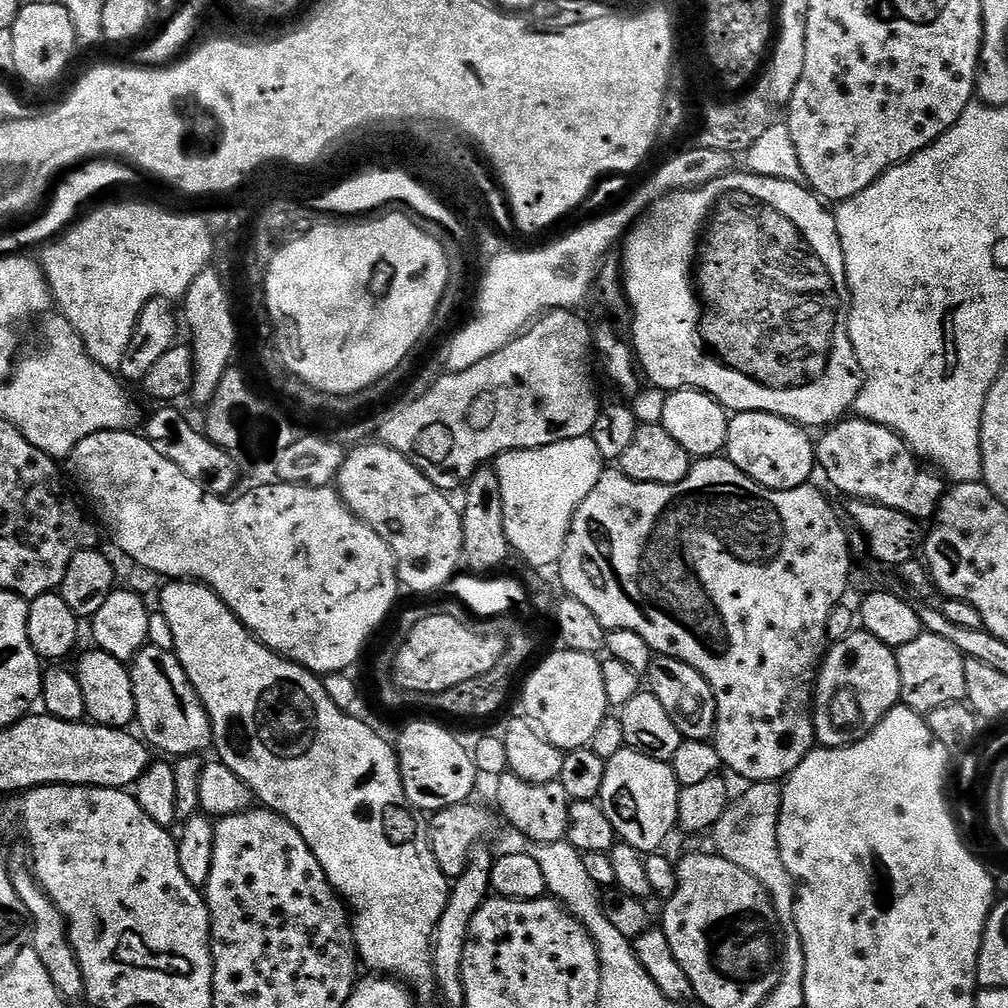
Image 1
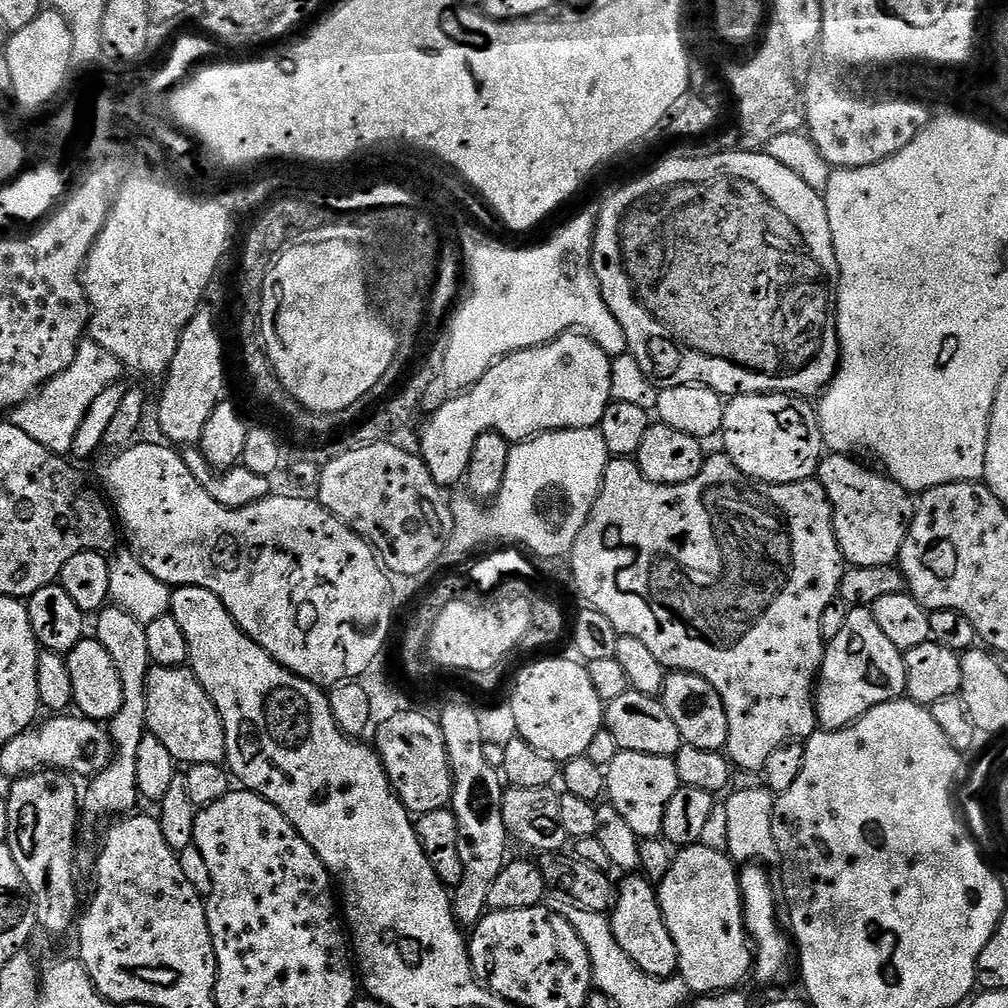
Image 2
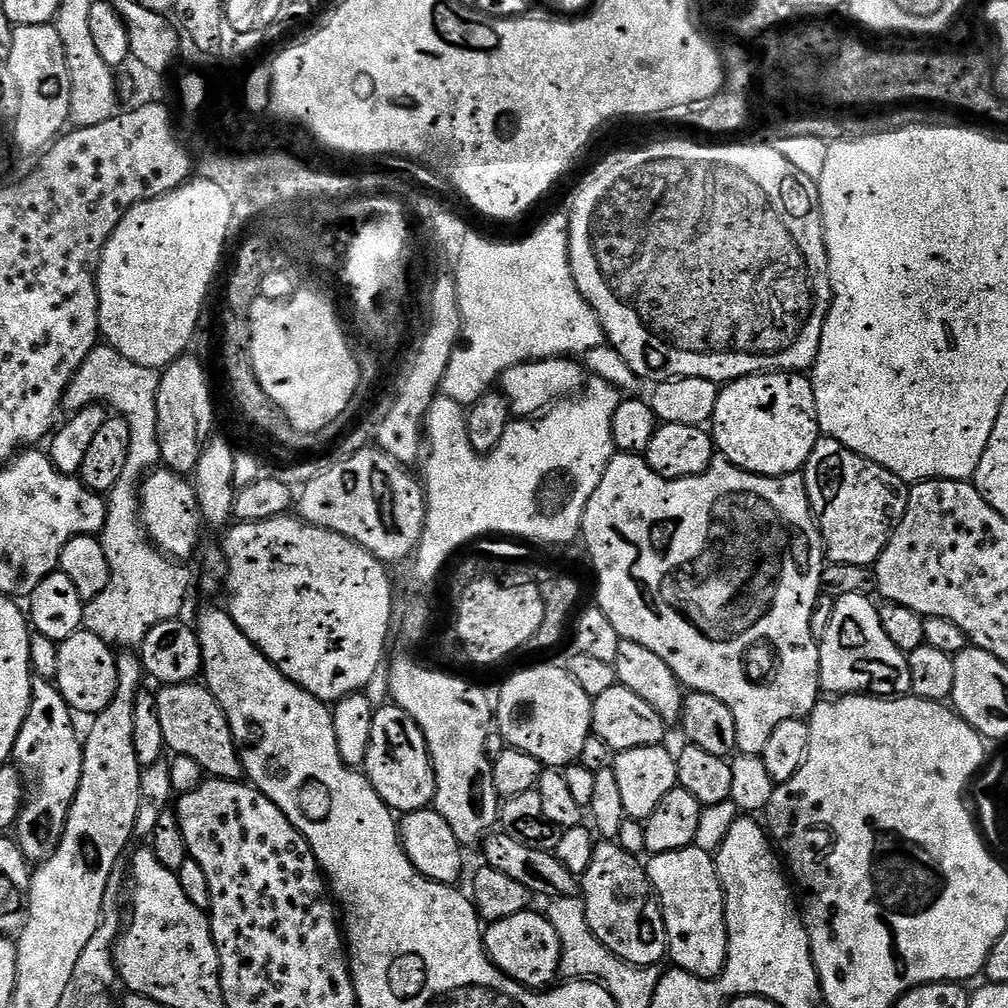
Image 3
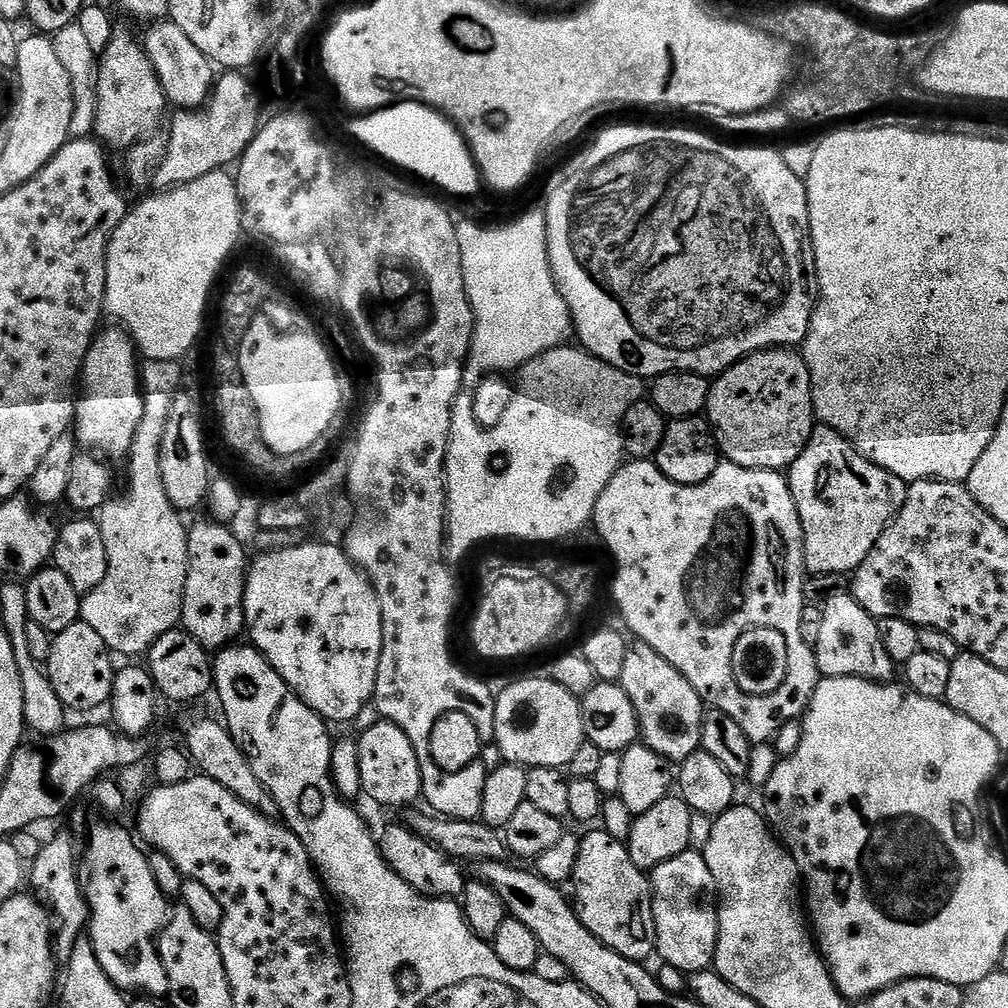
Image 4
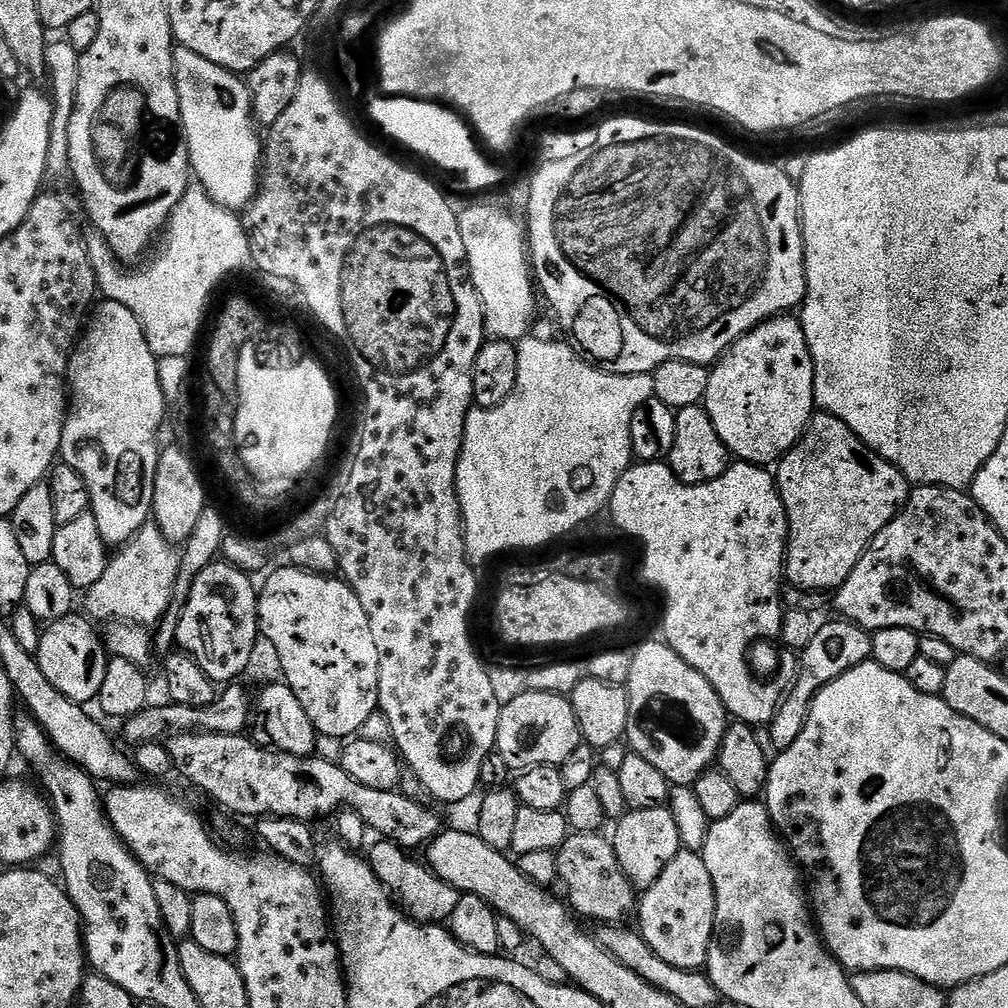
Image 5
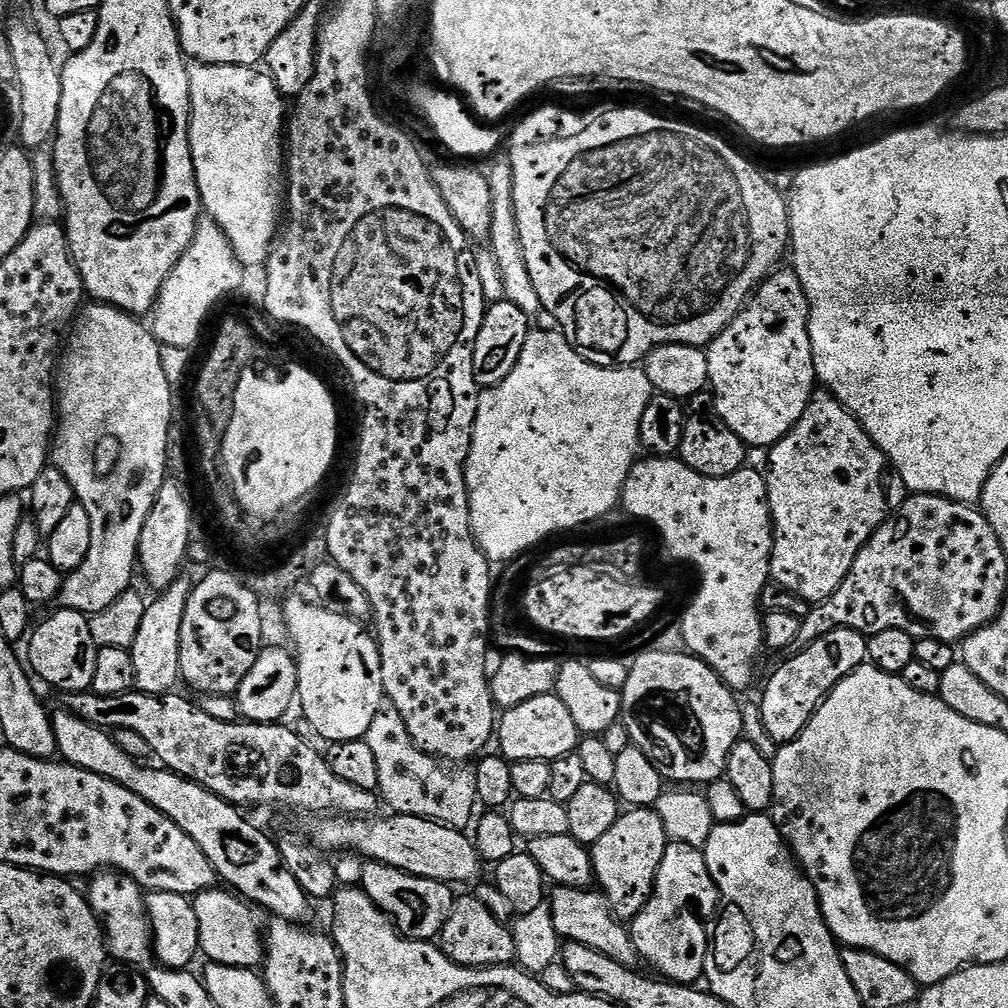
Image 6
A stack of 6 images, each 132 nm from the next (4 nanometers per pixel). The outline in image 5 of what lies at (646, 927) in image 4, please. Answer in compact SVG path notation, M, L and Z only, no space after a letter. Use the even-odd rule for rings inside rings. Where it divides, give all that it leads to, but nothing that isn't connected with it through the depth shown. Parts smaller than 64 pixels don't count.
M572 832L557 849L559 881L568 892L566 903L577 917L597 920L600 926L620 926L638 908L638 892L618 866L614 846L607 835L600 832Z

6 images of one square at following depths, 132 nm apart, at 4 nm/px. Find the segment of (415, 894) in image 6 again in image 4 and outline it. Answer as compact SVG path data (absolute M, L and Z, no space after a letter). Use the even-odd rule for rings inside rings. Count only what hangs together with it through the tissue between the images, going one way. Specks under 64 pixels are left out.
M407 823L388 824L384 828L384 833L379 833L378 843L382 858L420 896L426 896L430 900L456 900L463 897L466 875L459 863L452 857L446 855L441 848L426 842L413 828L409 828Z

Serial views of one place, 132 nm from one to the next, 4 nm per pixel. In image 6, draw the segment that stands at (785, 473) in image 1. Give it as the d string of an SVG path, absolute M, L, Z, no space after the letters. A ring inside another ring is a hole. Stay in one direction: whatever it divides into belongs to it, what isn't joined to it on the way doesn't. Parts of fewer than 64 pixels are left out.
M777 270L760 283L730 326L708 345L714 411L749 449L771 449L802 418L818 388L808 333L808 299L795 271Z

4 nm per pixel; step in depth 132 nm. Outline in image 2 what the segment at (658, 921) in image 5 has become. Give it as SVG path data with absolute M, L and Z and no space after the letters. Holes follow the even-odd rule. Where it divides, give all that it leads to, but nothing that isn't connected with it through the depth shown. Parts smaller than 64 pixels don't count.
M691 844L688 848L679 849L673 855L672 865L666 874L666 878L658 881L658 895L660 897L660 909L664 915L666 926L670 930L670 938L674 938L674 946L678 946L678 974L688 985L689 989L696 994L719 994L730 992L741 987L747 976L751 977L754 972L754 948L750 943L748 928L744 925L744 897L740 895L740 878L735 863L724 852L710 850L705 844Z

